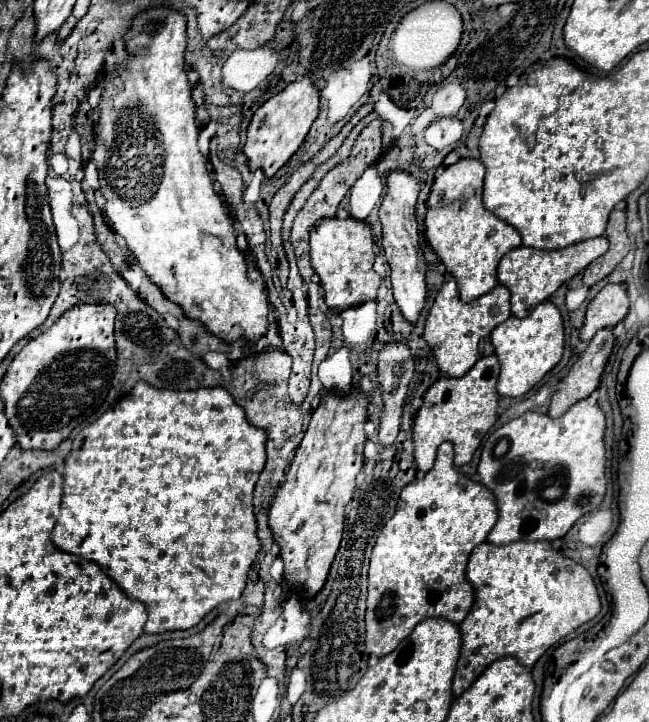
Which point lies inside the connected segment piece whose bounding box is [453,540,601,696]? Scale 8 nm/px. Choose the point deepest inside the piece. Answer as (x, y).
(528, 596)

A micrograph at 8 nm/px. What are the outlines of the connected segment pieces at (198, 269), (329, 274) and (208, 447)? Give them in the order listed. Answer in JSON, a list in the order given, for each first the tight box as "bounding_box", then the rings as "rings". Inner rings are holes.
[{"bounding_box":[93,8,269,342],"rings":[[[149,8],[139,14],[125,36],[129,60],[123,66],[117,66],[117,72],[125,82],[123,90],[117,90],[111,76],[105,76],[93,150],[101,192],[107,200],[103,214],[111,228],[125,240],[127,248],[137,256],[139,266],[151,282],[161,286],[165,296],[177,302],[189,318],[203,322],[209,332],[227,342],[235,342],[237,338],[257,342],[267,332],[269,300],[265,294],[265,280],[255,270],[253,262],[237,248],[233,218],[215,192],[213,176],[197,150],[199,126],[195,124],[195,104],[191,100],[191,86],[183,64],[187,44],[185,22],[183,14],[169,8]]]},{"bounding_box":[311,218,381,310],"rings":[[[323,218],[311,230],[311,266],[317,272],[321,286],[325,288],[325,302],[329,308],[345,310],[361,302],[377,298],[381,278],[373,270],[375,252],[373,252],[373,234],[367,222],[357,222],[355,218]]]},{"bounding_box":[51,382,267,634],"rings":[[[137,382],[137,386],[117,400],[99,420],[89,424],[85,430],[77,434],[73,440],[71,456],[65,460],[65,492],[61,502],[61,516],[57,520],[57,526],[53,528],[51,540],[53,544],[69,554],[79,554],[85,560],[91,560],[109,574],[121,586],[121,590],[133,598],[145,604],[147,608],[147,624],[145,632],[159,634],[165,630],[187,630],[199,624],[215,606],[227,600],[237,600],[245,586],[247,586],[247,574],[251,570],[251,564],[255,556],[261,550],[261,542],[257,538],[257,522],[253,514],[253,488],[255,482],[265,468],[265,444],[267,444],[267,432],[263,428],[253,426],[245,410],[233,400],[233,396],[225,388],[197,388],[189,392],[177,392],[169,388],[153,388],[147,382]]]}]

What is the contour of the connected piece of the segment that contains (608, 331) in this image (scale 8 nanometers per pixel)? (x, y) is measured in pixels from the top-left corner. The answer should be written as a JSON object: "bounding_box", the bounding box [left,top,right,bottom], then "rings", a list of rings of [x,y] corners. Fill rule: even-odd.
{"bounding_box":[549,328,615,416],"rings":[[[601,328],[591,340],[581,358],[573,364],[569,374],[561,380],[559,390],[551,398],[549,416],[563,416],[575,402],[587,398],[597,390],[603,370],[613,352],[615,334],[613,328]]]}

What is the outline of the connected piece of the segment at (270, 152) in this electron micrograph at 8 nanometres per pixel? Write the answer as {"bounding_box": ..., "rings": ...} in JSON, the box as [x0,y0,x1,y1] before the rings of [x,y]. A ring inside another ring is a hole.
{"bounding_box":[245,76,319,176],"rings":[[[303,76],[297,82],[287,84],[279,94],[271,96],[251,118],[249,130],[247,130],[247,142],[245,142],[245,156],[249,158],[249,168],[257,170],[263,168],[265,176],[273,176],[303,144],[311,124],[319,116],[319,88],[313,84],[311,78]]]}

